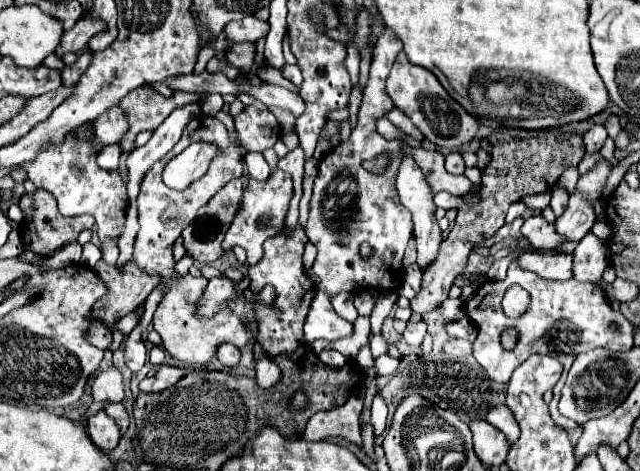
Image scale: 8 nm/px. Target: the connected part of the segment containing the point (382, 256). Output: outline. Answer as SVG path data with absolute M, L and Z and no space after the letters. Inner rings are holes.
M385 27L381 37L373 45L369 81L363 91L357 125L353 127L351 137L347 141L341 141L321 159L319 173L315 177L305 233L307 237L319 237L319 255L323 255L323 259L327 259L327 263L333 263L335 267L335 295L339 295L341 291L357 293L367 289L395 291L399 287L403 273L403 253L413 231L409 211L401 205L395 189L397 169L405 157L413 157L413 161L421 167L421 171L425 173L425 181L429 181L433 193L447 191L451 195L461 197L475 189L475 185L465 175L447 173L447 169L443 167L441 153L411 149L405 147L403 139L387 141L377 133L377 119L385 117L393 109L393 101L385 93L385 79L401 49L403 45L397 35L389 27ZM379 153L391 153L391 165L387 167L385 175L371 175L363 169L361 163L367 159L375 159ZM361 243L369 243L373 247L371 259L361 259Z

